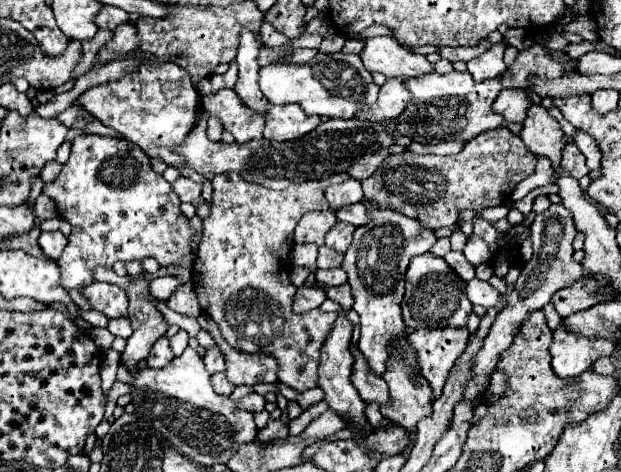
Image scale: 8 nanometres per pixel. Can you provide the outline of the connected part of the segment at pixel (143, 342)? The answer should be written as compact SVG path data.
M135 275L131 279L133 285L127 295L129 295L129 319L133 335L127 339L127 347L121 353L123 365L127 369L135 369L137 363L149 355L153 343L157 341L157 333L167 331L163 315L147 299L149 283L141 279L141 275Z

